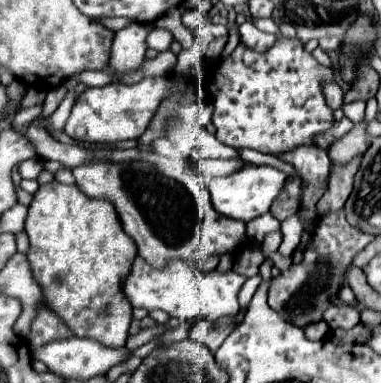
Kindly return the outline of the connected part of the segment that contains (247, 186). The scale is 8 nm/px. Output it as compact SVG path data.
M247 165L239 173L233 173L229 177L215 177L209 181L211 191L211 203L217 207L221 215L229 215L231 219L239 221L251 221L263 213L267 213L273 205L273 201L279 197L287 181L287 175L271 165Z

